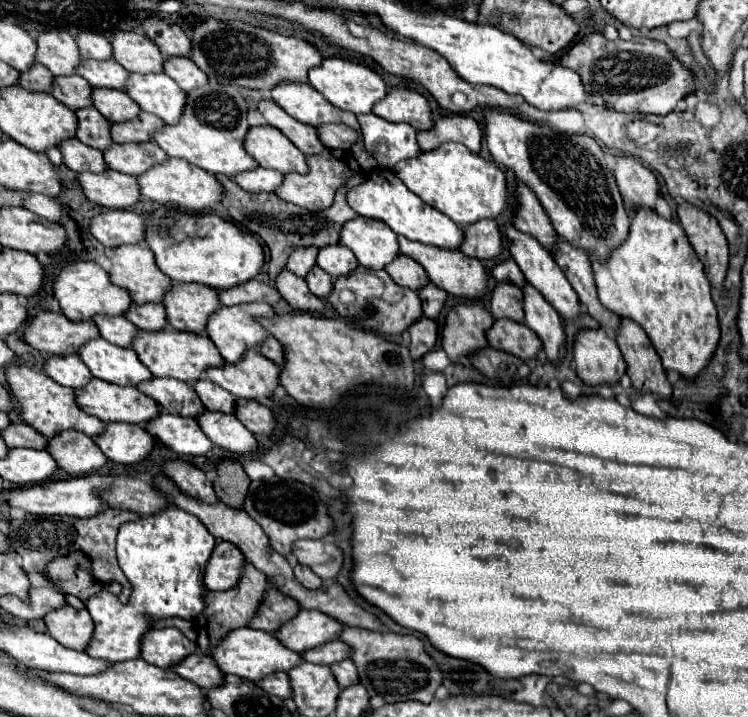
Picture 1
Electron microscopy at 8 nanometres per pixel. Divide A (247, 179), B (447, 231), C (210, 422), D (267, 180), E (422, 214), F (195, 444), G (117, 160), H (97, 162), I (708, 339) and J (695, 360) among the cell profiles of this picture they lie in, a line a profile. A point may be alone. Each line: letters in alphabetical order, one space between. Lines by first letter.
A D
B E
C
F
G
H
I J

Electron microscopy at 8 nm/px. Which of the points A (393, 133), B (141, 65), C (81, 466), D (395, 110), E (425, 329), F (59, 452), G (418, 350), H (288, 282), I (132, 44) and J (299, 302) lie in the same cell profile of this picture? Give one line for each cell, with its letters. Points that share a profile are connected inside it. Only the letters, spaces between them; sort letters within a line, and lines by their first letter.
A
B I
C F
D
E G
H J

